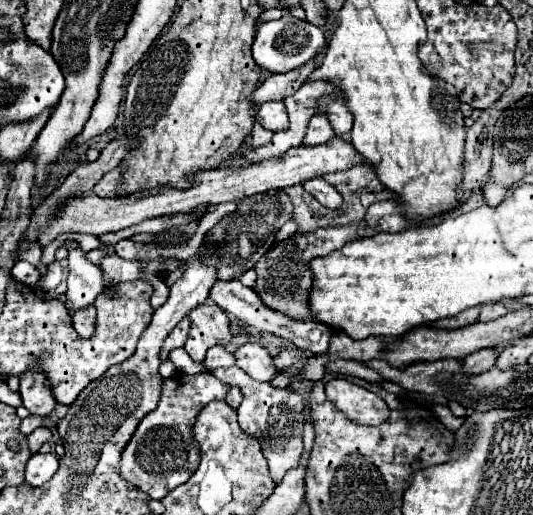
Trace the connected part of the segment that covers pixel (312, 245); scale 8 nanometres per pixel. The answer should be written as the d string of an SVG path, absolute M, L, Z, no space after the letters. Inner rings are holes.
M356 222L352 226L342 226L342 228L322 228L316 230L308 236L292 236L286 242L280 242L276 246L272 246L256 264L256 274L258 274L258 296L262 298L262 302L266 302L266 306L294 318L294 320L302 320L310 314L308 308L308 292L312 286L312 274L310 274L310 260L316 256L326 256L332 250L340 250L348 240L358 238L358 228L366 226L366 222Z

